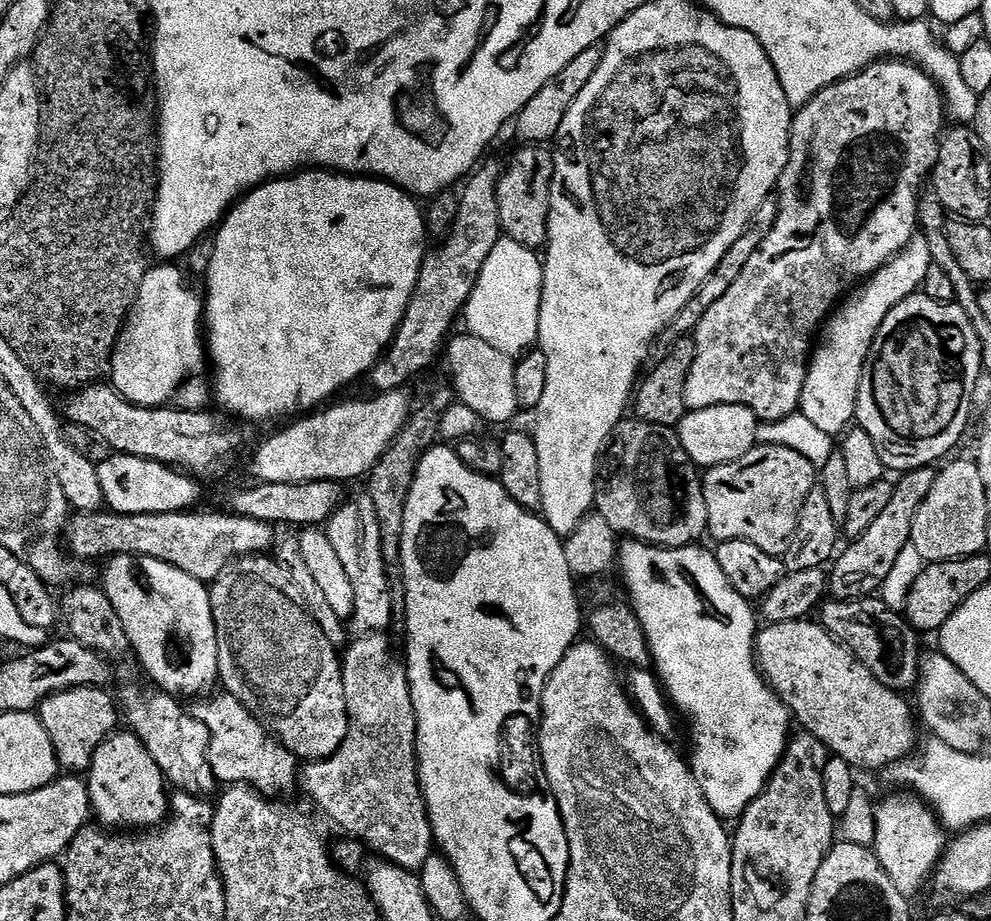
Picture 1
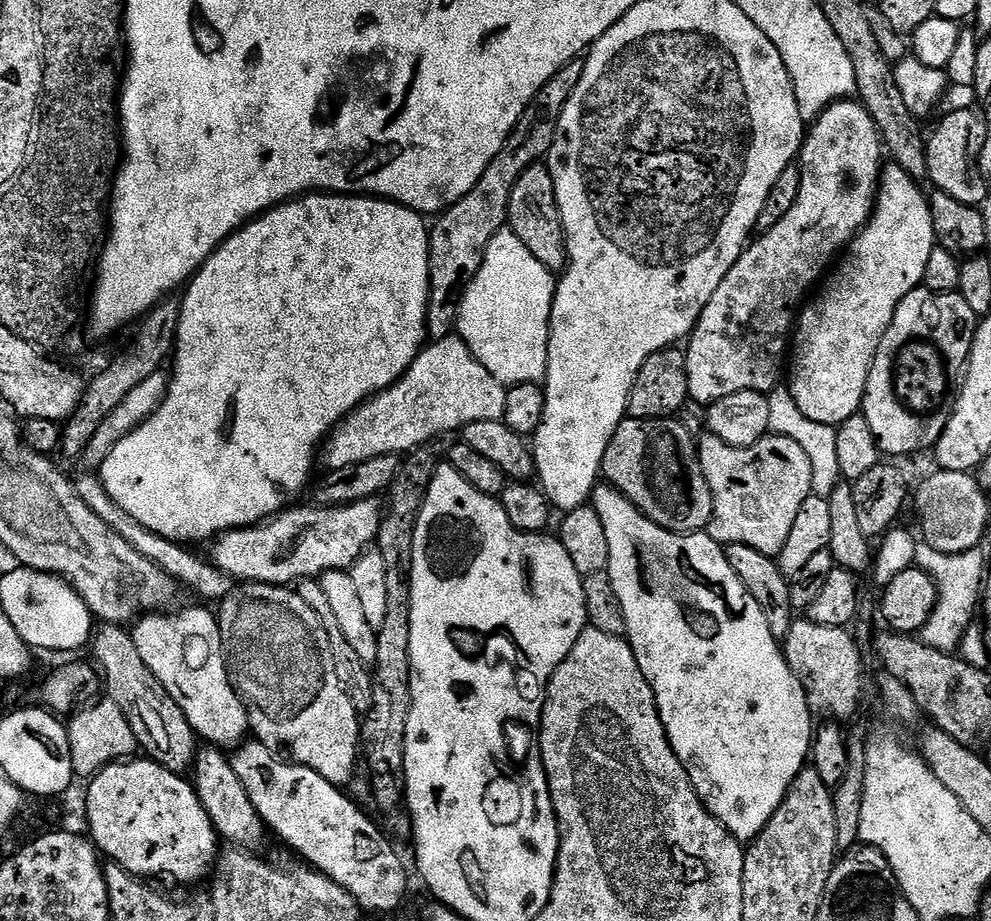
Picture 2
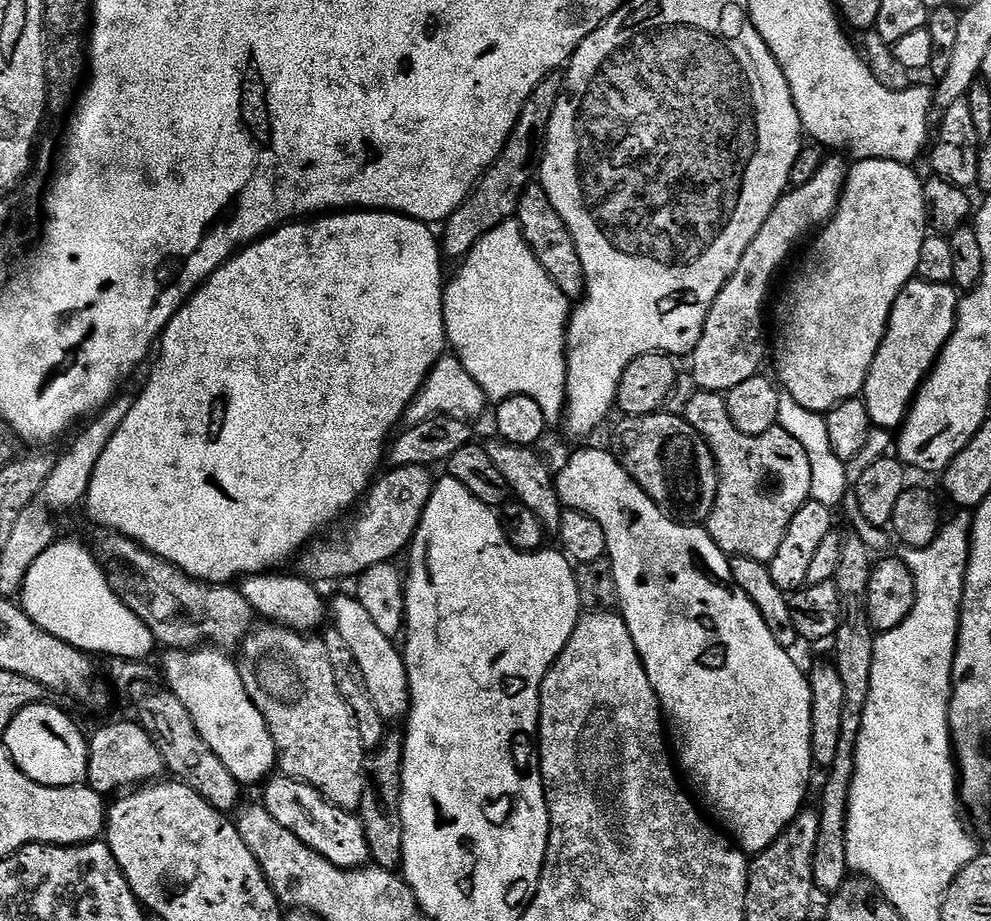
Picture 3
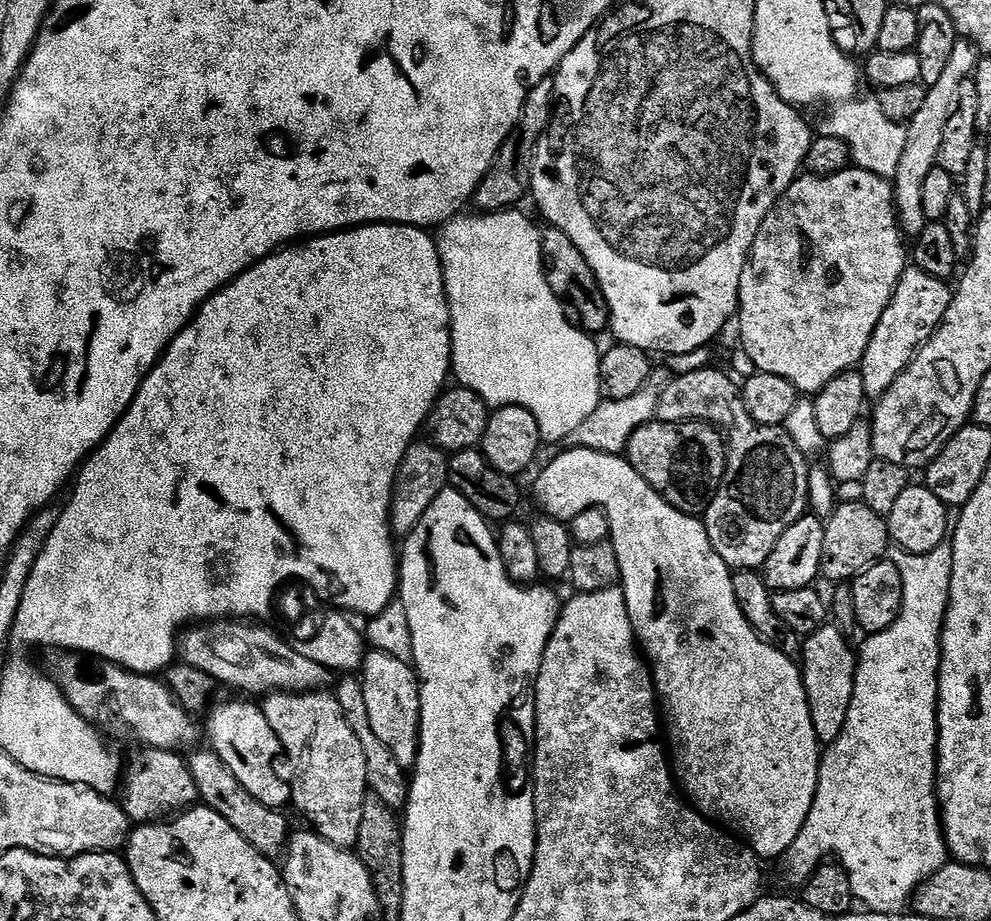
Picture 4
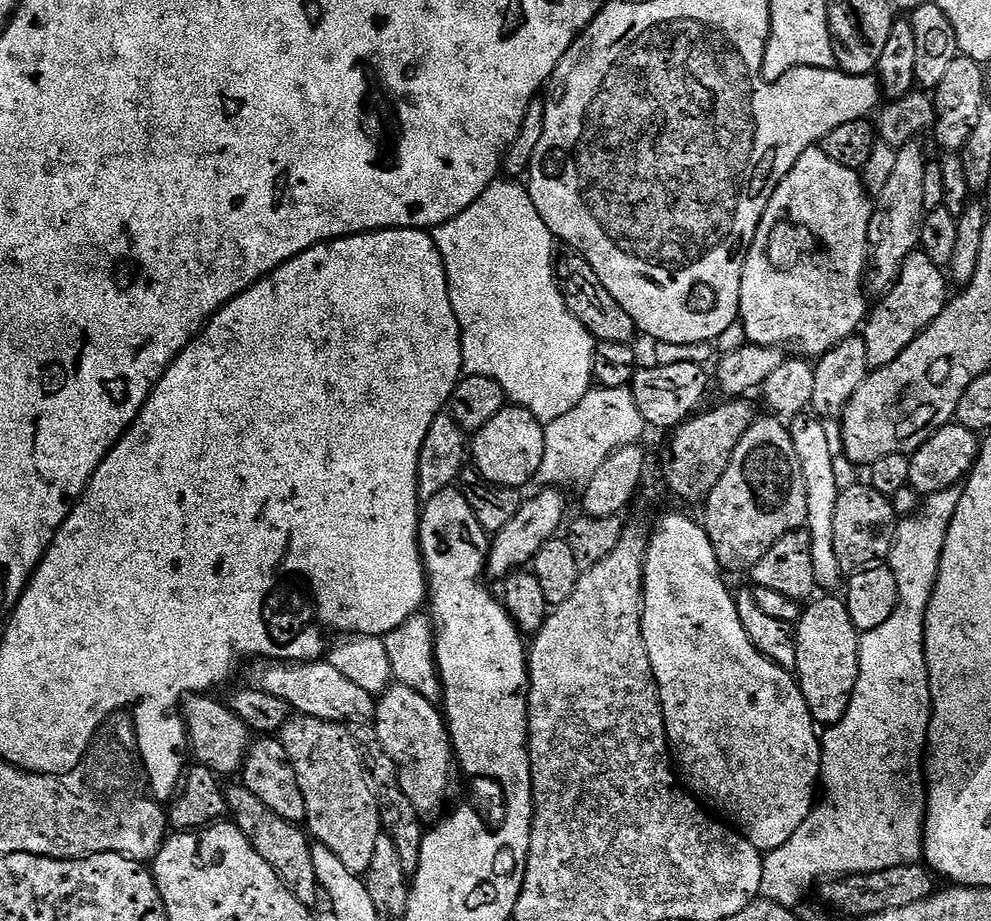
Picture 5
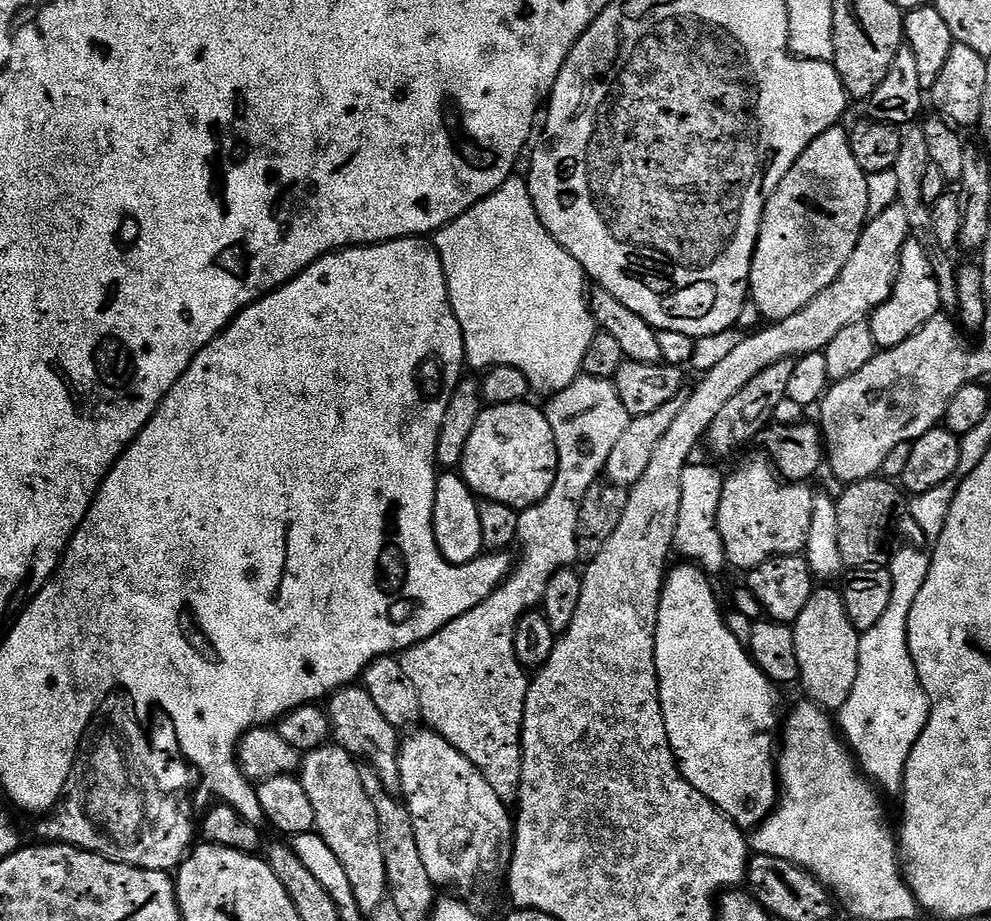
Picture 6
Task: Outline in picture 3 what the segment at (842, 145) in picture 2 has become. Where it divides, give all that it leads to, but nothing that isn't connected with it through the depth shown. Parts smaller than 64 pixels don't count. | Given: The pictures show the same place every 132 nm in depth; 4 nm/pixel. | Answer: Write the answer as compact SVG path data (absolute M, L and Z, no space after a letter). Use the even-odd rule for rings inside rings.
M829 155L810 182L784 193L784 197L774 206L770 218L766 218L762 230L758 230L754 242L746 246L746 254L742 254L738 270L734 270L726 286L722 286L718 298L714 298L704 323L702 338L698 338L698 346L690 354L690 371L699 391L726 394L734 390L734 386L742 386L746 378L761 375L764 351L768 348L764 341L764 307L768 304L772 283L780 267L787 262L788 255L808 235L809 239L823 228L836 213L840 195L844 193L844 183L848 181L849 169L849 161L843 155Z

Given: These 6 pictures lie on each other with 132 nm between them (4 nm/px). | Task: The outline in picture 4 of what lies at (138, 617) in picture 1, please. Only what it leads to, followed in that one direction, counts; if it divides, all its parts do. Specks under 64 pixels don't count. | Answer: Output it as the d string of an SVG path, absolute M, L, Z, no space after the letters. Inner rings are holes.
M240 699L244 700L228 700L225 704L218 705L217 708L215 705L207 713L208 732L206 728L206 736L207 739L208 736L212 739L210 747L212 751L218 754L218 758L222 758L222 762L226 762L226 766L230 766L234 778L238 778L238 782L242 782L242 786L246 786L246 790L250 790L250 794L254 794L254 798L258 798L258 802L262 802L262 806L270 806L281 810L287 809L292 799L292 785L285 777L283 780L276 773L276 755L279 757L282 752L280 740L274 734L274 730L270 730L270 722L266 722L263 707L251 699Z

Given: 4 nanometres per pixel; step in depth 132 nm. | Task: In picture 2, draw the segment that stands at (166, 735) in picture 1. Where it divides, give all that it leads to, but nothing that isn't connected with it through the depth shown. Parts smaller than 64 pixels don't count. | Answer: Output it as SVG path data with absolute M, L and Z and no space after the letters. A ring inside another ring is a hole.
M215 746L201 747L190 769L190 780L206 814L210 814L210 822L216 827L217 837L221 841L229 840L229 845L241 850L255 849L255 844L263 842L266 829L262 818L248 800L246 786L242 786L238 774L234 774L231 759L221 749Z

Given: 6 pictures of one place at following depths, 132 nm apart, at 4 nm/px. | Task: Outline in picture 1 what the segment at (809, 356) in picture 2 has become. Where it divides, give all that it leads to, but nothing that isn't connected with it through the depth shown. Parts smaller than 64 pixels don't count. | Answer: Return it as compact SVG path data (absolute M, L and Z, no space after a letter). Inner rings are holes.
M911 247L903 248L889 264L882 265L837 307L822 332L824 348L817 347L810 357L808 377L800 399L802 412L832 437L843 433L856 420L856 399L862 370L874 338L882 322L886 322L886 314L890 314L890 310L894 310L894 306L905 298L904 284L912 280L912 251Z

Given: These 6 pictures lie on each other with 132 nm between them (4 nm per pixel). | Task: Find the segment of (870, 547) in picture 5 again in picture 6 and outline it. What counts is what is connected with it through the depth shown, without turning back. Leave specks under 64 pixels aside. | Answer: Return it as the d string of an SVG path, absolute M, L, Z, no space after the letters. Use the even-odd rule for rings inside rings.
M888 478L858 480L843 490L845 492L836 500L838 547L841 550L843 563L849 569L883 565L886 560L884 543L892 532L892 523L895 522L896 515L905 507L905 493Z

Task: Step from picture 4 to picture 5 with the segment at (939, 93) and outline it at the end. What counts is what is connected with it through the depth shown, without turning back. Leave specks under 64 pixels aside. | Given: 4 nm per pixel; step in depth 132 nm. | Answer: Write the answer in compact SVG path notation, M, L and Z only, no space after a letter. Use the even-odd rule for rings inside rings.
M919 143L907 144L897 151L894 171L891 172L889 181L881 192L875 193L874 196L868 235L870 271L866 284L871 291L873 288L876 294L887 292L895 284L906 258L920 247L922 222L926 215L922 202L922 178L929 163L920 147Z

